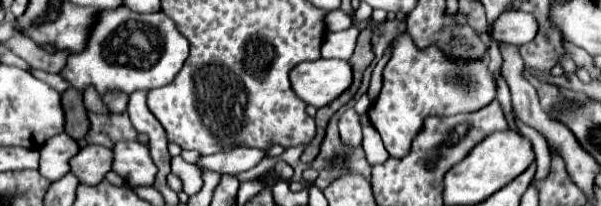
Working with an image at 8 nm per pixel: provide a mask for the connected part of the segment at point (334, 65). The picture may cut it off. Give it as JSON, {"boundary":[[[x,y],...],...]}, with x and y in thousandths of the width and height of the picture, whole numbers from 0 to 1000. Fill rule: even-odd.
{"boundary":[[[522,291],[502,301],[483,350],[489,447],[526,524],[559,485],[586,408],[586,320],[579,291]]]}

